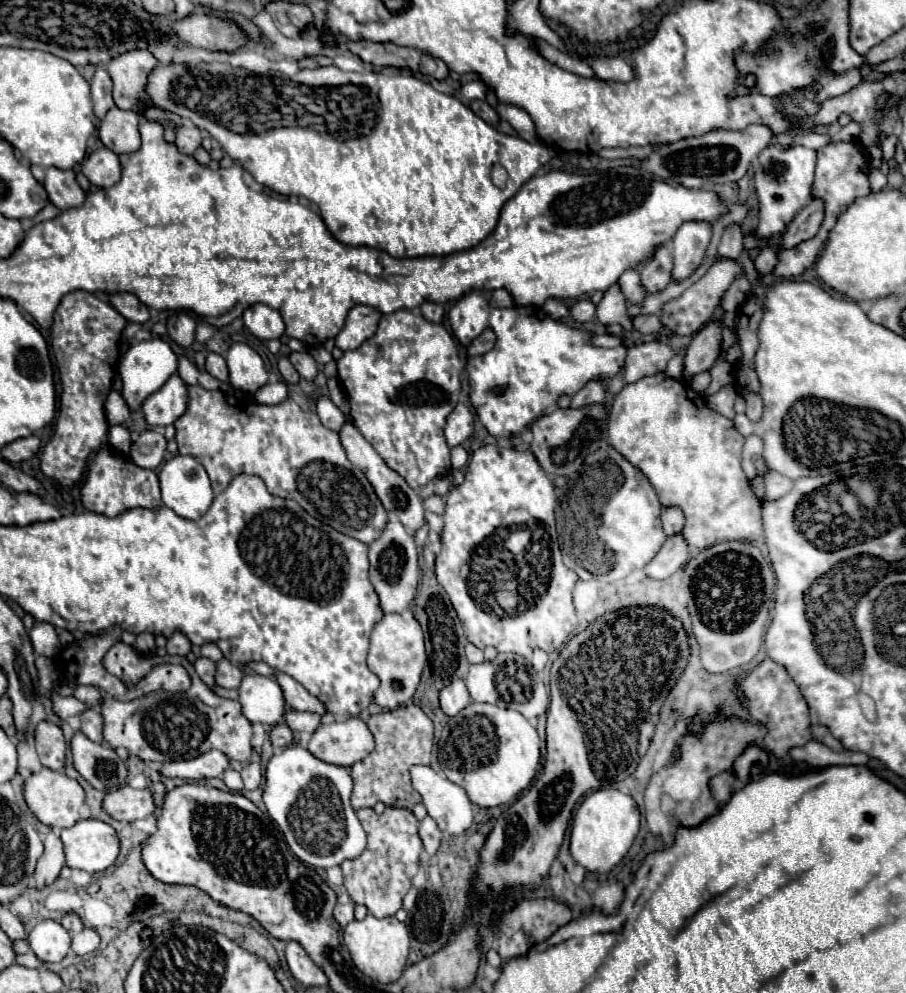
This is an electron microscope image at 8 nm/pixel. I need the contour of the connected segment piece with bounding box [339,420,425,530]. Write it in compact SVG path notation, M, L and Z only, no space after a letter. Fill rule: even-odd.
M345 420L345 428L341 428L339 432L339 438L341 438L341 446L345 448L347 456L349 456L349 462L355 464L357 468L361 468L361 472L365 472L367 480L371 482L371 486L375 488L375 494L379 496L381 504L385 506L387 512L393 512L401 524L405 528L411 528L411 530L417 530L425 524L425 518L423 518L423 500L417 498L415 490L409 488L409 484L405 482L403 476L399 476L397 472L393 472L385 460L381 460L381 456L373 450L373 446L361 436L361 432L351 424L351 420Z

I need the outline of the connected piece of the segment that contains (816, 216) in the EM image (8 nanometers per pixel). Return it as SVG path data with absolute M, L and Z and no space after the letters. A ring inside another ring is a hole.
M811 200L809 206L805 206L793 222L787 226L787 232L781 238L781 246L793 248L803 240L809 240L817 234L819 224L823 220L823 202L821 200Z

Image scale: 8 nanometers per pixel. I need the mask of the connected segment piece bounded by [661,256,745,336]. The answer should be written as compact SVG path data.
M717 256L717 260L711 264L711 268L695 284L691 284L679 298L669 300L669 302L663 304L661 322L669 330L673 330L677 336L693 336L693 334L697 334L707 322L711 322L715 318L715 312L717 312L725 292L729 290L733 280L737 276L741 276L743 272L745 270L737 260L721 260L721 256Z

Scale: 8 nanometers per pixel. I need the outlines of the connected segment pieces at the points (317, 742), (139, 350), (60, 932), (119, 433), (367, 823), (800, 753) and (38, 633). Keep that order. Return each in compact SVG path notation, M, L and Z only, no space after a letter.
M361 718L319 724L311 736L309 752L323 762L349 768L373 752L373 734Z
M161 338L131 344L129 350L125 352L121 364L119 364L119 374L121 374L121 380L123 380L121 394L123 394L123 398L127 402L127 406L131 410L141 408L143 400L149 394L157 392L157 388L161 388L161 384L165 384L165 380L169 380L169 376L173 376L173 372L177 372L177 366L179 366L177 356L173 354L171 346L167 342L163 342Z
M43 920L29 932L27 940L43 962L61 962L71 948L71 934L57 920Z
M111 426L111 430L109 430L109 446L113 446L121 454L129 454L129 448L131 448L129 430L123 428L123 426Z
M387 806L383 814L375 814L373 808L361 808L357 810L357 818L367 834L367 846L361 856L341 864L345 888L355 904L367 906L369 914L375 918L387 918L403 906L403 896L411 888L411 880L419 870L423 844L417 834L417 818L411 810L391 806Z
M811 740L805 746L791 748L789 756L795 762L803 762L813 768L823 768L823 766L833 766L833 764L867 764L869 760L869 756L865 756L863 752L851 752L851 750L833 752L831 748L827 748L825 744L817 740Z
M37 622L31 630L31 644L35 648L37 654L41 656L57 656L57 652L61 650L61 642L59 642L59 636L55 632L55 628L47 622Z

